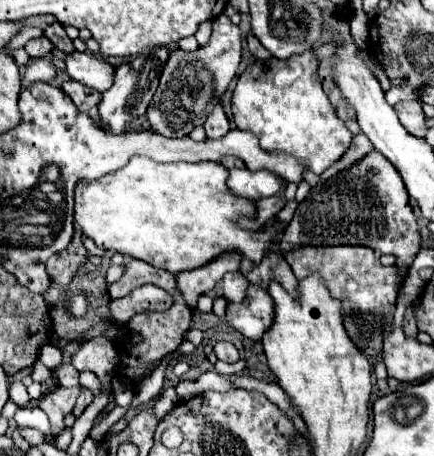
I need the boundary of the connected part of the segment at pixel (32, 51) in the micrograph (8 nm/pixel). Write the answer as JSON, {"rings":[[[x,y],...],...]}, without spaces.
{"rings":[[[41,36],[41,38],[33,38],[33,40],[29,40],[27,46],[25,46],[25,50],[29,52],[29,56],[39,58],[39,56],[49,54],[49,52],[53,50],[53,44],[51,44],[51,40],[49,40],[47,36]]]}

